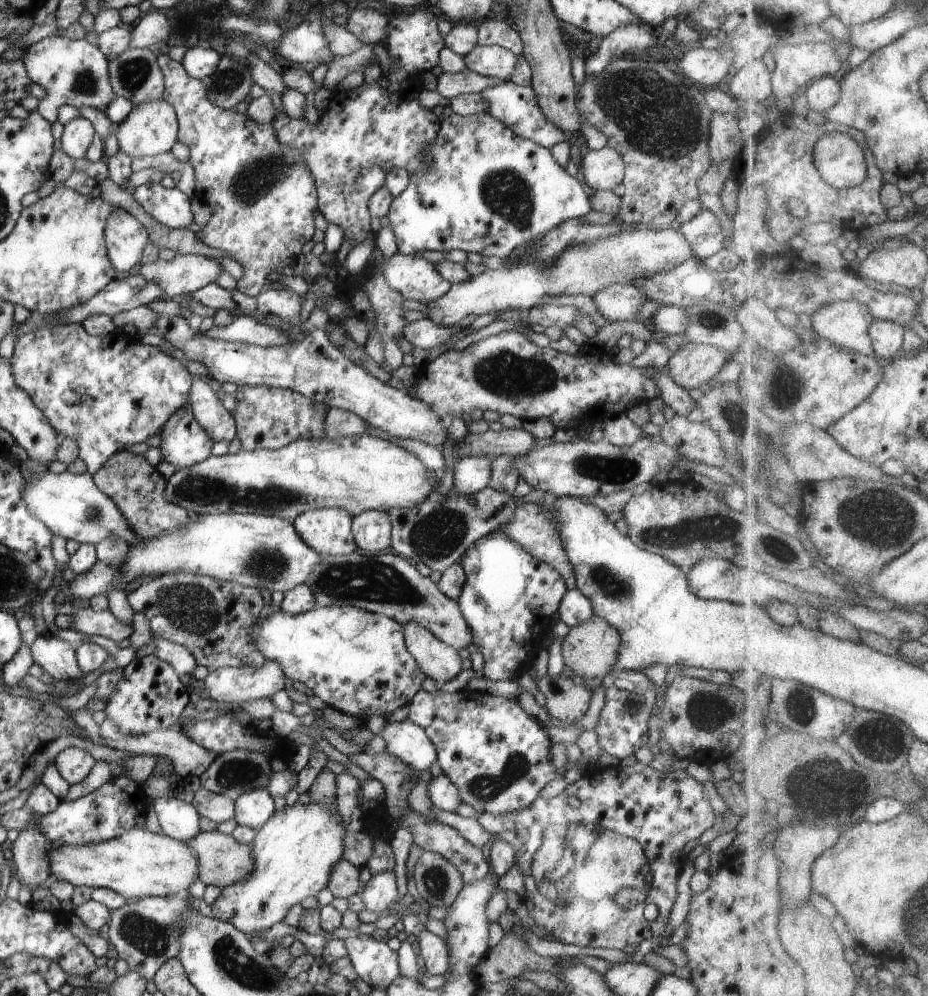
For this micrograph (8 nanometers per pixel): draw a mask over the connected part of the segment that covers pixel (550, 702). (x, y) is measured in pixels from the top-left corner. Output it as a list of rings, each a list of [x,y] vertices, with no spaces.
[[[545,676],[537,683],[538,693],[541,697],[541,703],[548,711],[548,715],[562,722],[563,725],[570,725],[580,721],[586,714],[591,701],[592,691],[580,684],[574,684],[571,678],[562,678],[562,676]]]

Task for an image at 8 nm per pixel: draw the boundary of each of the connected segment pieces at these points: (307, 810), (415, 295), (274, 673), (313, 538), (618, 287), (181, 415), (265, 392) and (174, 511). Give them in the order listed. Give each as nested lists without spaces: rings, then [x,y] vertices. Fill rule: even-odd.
[[[318,802],[295,803],[286,806],[280,812],[272,814],[272,818],[257,831],[251,843],[254,856],[254,870],[236,884],[222,888],[220,896],[212,902],[212,918],[222,922],[230,922],[234,928],[244,934],[255,934],[270,929],[274,924],[284,921],[288,911],[296,904],[301,904],[306,898],[316,896],[328,887],[330,872],[338,860],[344,855],[344,820],[339,812],[326,810]]]
[[[396,252],[384,263],[382,274],[388,286],[407,300],[430,303],[446,295],[452,284],[436,271],[436,266],[422,256]]]
[[[266,660],[262,666],[246,666],[246,667],[223,667],[219,670],[212,671],[204,680],[203,691],[207,700],[226,703],[242,703],[258,700],[262,698],[270,698],[276,692],[285,689],[286,676],[282,668],[278,666],[278,662]]]
[[[322,508],[300,514],[291,524],[314,552],[350,555],[358,550],[351,532],[352,518],[342,508]]]
[[[610,284],[592,296],[598,312],[609,321],[624,323],[638,319],[639,309],[650,298],[635,285]]]
[[[190,404],[178,408],[158,432],[162,461],[169,462],[176,469],[189,468],[211,456],[216,442],[196,422]]]
[[[242,386],[233,393],[236,402],[236,410],[231,416],[234,418],[238,438],[242,443],[241,450],[279,450],[296,440],[324,439],[324,412],[318,410],[312,401],[302,394],[297,394],[289,389],[278,389],[268,386]]]
[[[127,451],[116,452],[102,464],[102,468],[92,479],[98,490],[102,490],[108,498],[114,500],[114,504],[124,514],[138,538],[158,538],[160,534],[166,534],[166,530],[178,530],[190,522],[184,508],[164,498],[167,480],[144,455]]]

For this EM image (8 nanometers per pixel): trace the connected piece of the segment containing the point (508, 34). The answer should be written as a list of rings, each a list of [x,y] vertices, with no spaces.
[[[491,15],[481,22],[478,29],[478,43],[484,45],[497,45],[506,48],[514,54],[523,53],[522,38],[513,24],[502,21],[498,16]]]

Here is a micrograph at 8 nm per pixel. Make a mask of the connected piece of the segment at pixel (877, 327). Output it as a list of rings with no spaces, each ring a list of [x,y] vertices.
[[[875,320],[871,336],[877,357],[887,363],[903,356],[907,330],[902,324],[892,320]]]

